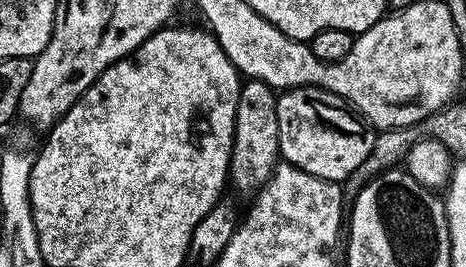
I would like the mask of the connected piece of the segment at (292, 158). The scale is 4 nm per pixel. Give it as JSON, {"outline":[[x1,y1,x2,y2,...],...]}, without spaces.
{"outline":[[317,87,288,88,277,97,277,101,278,147,284,162,303,169,305,173,321,177,322,180,343,183,369,155,376,130,370,124,364,123,358,114,349,110,349,105,335,94]]}

